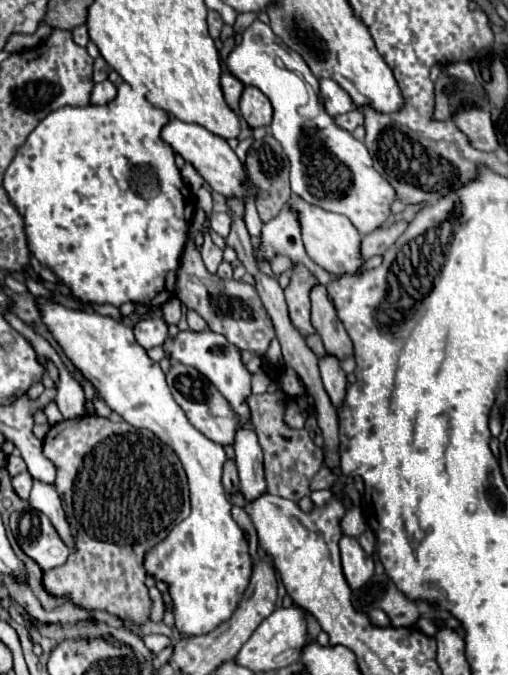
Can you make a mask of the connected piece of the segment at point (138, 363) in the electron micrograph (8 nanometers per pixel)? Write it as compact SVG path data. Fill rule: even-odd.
M38 298L38 306L44 324L62 346L66 358L94 384L104 402L128 424L152 430L180 458L188 478L190 516L146 552L144 570L154 580L168 584L178 632L188 636L212 632L234 614L252 574L246 536L232 520L232 504L222 486L222 466L226 462L224 448L188 422L168 390L164 372L136 342L132 328L114 318L76 312L44 298Z

